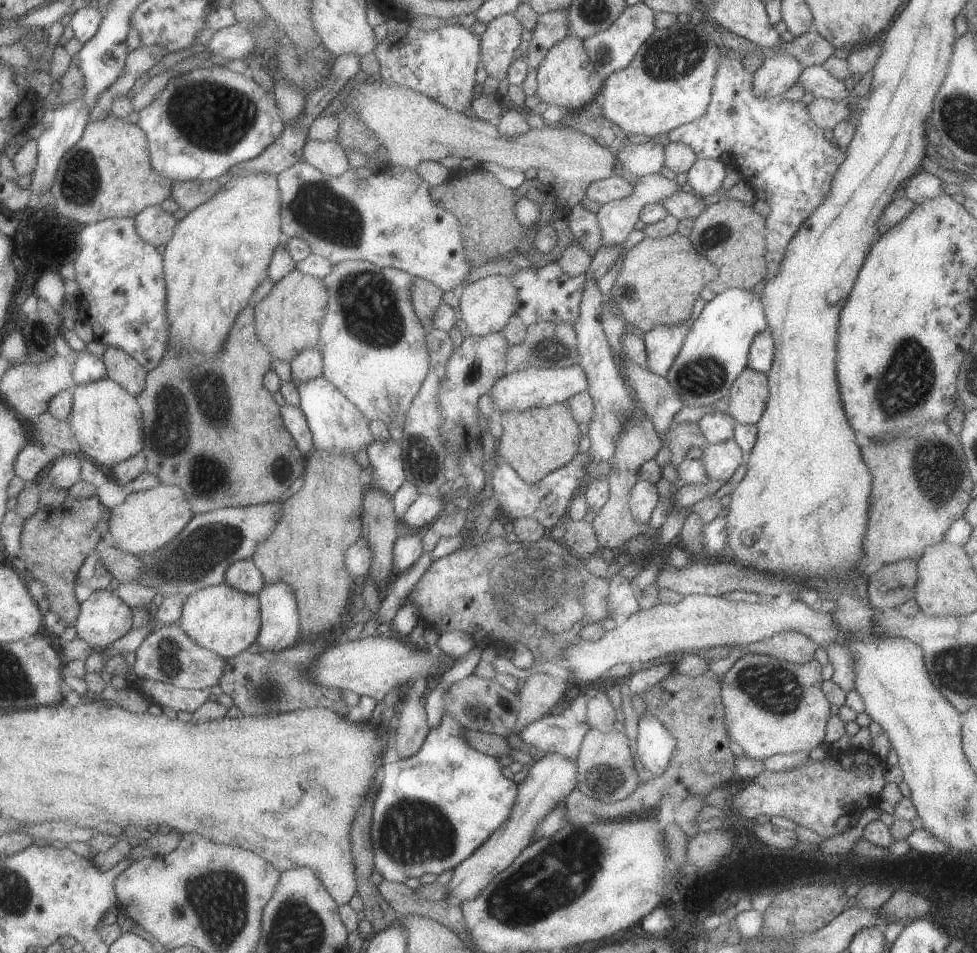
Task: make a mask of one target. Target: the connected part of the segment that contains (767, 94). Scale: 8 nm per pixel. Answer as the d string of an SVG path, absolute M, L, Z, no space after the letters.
M774 54L762 61L752 74L751 90L757 98L775 98L797 83L797 78L805 66L793 56Z

